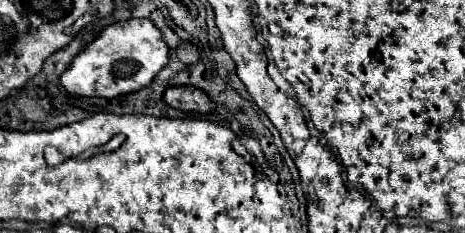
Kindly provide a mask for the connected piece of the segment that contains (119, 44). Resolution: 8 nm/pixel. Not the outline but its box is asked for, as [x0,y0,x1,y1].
[61,18,169,98]

